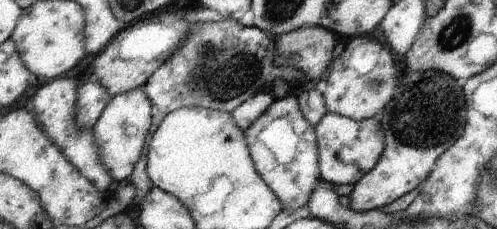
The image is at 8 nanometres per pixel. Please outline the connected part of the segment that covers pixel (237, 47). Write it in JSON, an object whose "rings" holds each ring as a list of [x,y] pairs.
{"rings":[[[234,19],[189,23],[189,29],[183,42],[179,44],[179,47],[171,54],[171,57],[165,60],[142,86],[151,102],[152,126],[148,130],[142,154],[140,154],[132,174],[128,178],[118,181],[117,192],[114,197],[116,206],[121,211],[124,211],[125,207],[131,202],[139,206],[144,200],[144,196],[154,187],[147,173],[148,157],[146,154],[148,154],[148,146],[152,139],[152,134],[156,132],[158,125],[169,112],[184,107],[204,107],[205,109],[214,109],[215,111],[224,111],[232,114],[236,107],[252,98],[256,93],[272,92],[275,81],[279,78],[293,83],[294,88],[294,83],[304,79],[305,74],[288,65],[278,66],[275,64],[274,37],[267,35],[263,30],[256,27],[247,27]]]}

